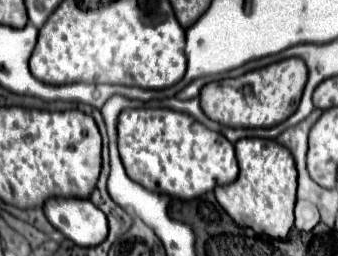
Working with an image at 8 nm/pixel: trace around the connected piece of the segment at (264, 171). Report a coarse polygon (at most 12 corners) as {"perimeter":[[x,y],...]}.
{"perimeter":[[275,140],[235,144],[239,178],[221,208],[257,234],[287,238],[297,168]]}

